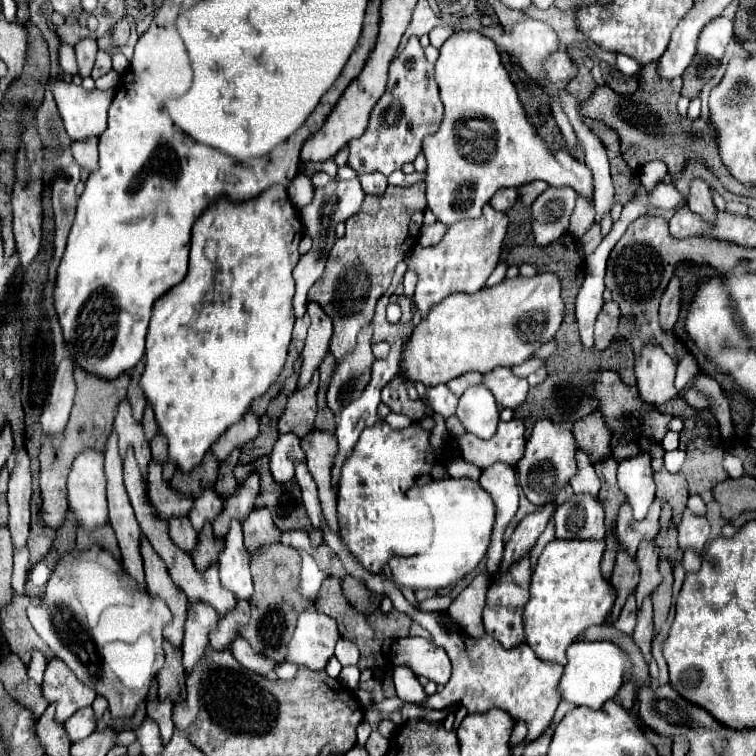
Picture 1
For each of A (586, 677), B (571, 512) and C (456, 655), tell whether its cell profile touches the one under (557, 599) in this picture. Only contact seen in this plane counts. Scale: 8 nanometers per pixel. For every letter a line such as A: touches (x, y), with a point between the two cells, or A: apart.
A: touches (565, 652)
B: touches (579, 539)
C: touches (540, 658)

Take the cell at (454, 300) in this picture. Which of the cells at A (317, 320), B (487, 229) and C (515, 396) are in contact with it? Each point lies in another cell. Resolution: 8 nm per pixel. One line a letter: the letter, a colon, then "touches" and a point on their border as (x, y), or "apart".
A: apart
B: touches (447, 296)
C: touches (496, 367)

